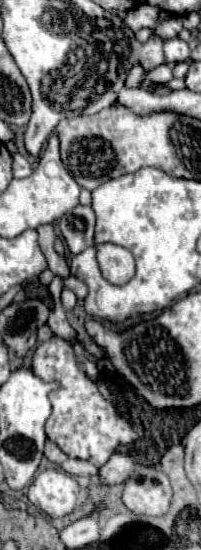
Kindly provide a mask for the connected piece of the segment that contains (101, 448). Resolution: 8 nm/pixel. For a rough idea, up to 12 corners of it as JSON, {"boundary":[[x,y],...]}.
{"boundary":[[51,337],[31,371],[49,393],[47,439],[101,467],[139,433]]}

